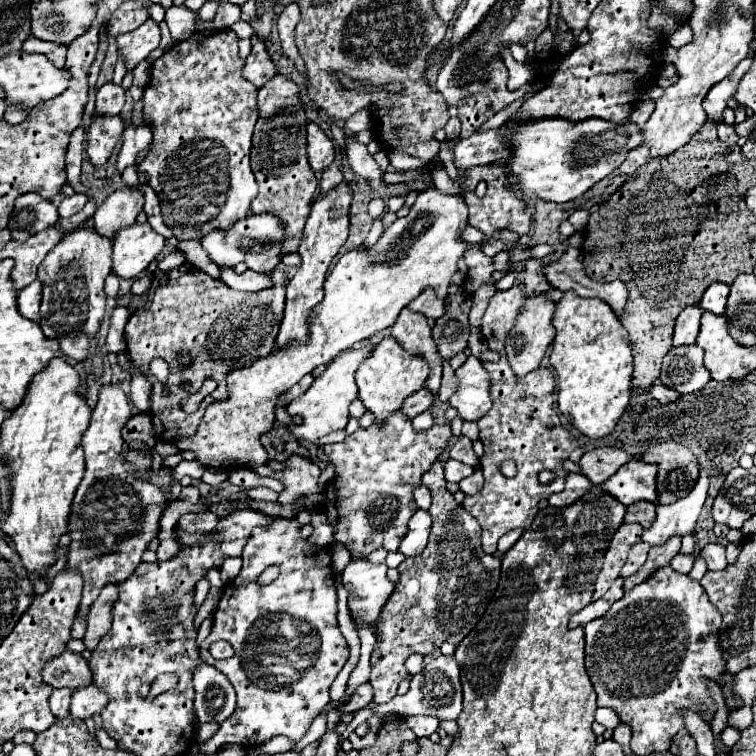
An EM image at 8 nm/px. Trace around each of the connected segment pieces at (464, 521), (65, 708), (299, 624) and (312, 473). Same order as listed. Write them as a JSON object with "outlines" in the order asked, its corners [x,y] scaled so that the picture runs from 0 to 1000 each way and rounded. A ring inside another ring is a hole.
{"outlines":[[[[582,604],[574,610],[574,618],[558,628],[558,642],[571,652],[571,668],[566,673],[571,684],[569,713],[556,734],[529,745],[529,769],[503,811],[503,848],[492,861],[489,890],[497,930],[516,927],[526,906],[540,896],[534,882],[537,869],[545,864],[571,866],[587,848],[606,853],[638,816],[661,766],[661,739],[638,729],[635,694],[590,647]]],[[[71,911],[66,919],[66,938],[71,943],[71,948],[82,951],[93,943],[93,922],[95,914],[93,911]]],[[[368,687],[354,697],[336,700],[320,729],[323,747],[317,758],[302,774],[296,774],[291,798],[283,808],[280,835],[265,853],[265,872],[294,888],[315,919],[312,940],[291,956],[291,964],[275,983],[265,985],[267,996],[286,996],[294,985],[304,983],[315,983],[331,991],[368,972],[376,972],[384,980],[397,980],[407,970],[418,946],[434,933],[437,906],[463,866],[460,851],[455,848],[444,821],[444,774],[437,737],[439,734],[434,724],[407,721],[397,710],[397,694],[389,687]],[[357,745],[368,745],[370,761],[357,774],[344,774],[341,761]],[[288,845],[296,845],[310,856],[312,864],[307,872],[288,874],[278,866],[275,856]]],[[[386,602],[377,615],[377,620],[362,628],[370,639],[376,639],[376,649],[370,652],[368,663],[381,668],[397,657],[405,657],[405,673],[415,673],[426,652],[421,644],[423,619],[417,611],[394,602]]]]}

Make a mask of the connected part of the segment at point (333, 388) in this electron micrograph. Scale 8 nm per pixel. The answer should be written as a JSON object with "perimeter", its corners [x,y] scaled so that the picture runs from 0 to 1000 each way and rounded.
{"perimeter":[[[481,454],[481,459],[476,459],[476,462],[455,464],[452,470],[447,470],[442,478],[434,480],[434,488],[423,499],[415,501],[413,512],[378,538],[384,552],[389,552],[386,560],[381,562],[381,567],[392,578],[392,583],[418,586],[418,581],[423,581],[423,578],[429,578],[429,575],[434,575],[444,567],[458,565],[458,560],[460,560],[460,536],[474,525],[468,493],[474,488],[474,483],[479,480],[479,475],[487,472],[492,459],[495,459],[492,454]]]}

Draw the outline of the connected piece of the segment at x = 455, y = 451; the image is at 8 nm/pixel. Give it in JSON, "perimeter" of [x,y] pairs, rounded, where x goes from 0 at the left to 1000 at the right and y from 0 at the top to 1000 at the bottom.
{"perimeter":[[[614,575],[595,591],[593,602],[595,602],[595,607],[611,610],[616,615],[624,615],[624,618],[632,615],[632,604],[630,604],[630,599],[624,594],[624,583],[619,578],[614,578]]]}

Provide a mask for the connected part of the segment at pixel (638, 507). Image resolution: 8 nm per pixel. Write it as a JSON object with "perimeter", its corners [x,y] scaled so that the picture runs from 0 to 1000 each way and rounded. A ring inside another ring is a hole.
{"perimeter":[[[844,663],[844,665],[831,671],[825,689],[828,692],[847,692],[854,700],[854,697],[860,697],[865,692],[865,679],[868,679],[868,671],[862,665]]]}

